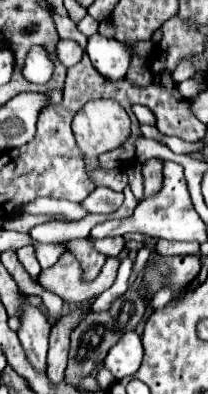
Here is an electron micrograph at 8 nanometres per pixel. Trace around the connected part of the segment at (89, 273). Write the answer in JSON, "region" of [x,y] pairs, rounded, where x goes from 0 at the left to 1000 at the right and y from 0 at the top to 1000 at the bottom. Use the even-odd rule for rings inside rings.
{"region":[[[351,609],[351,614],[332,614],[322,635],[341,635],[380,655],[380,665],[399,675],[399,706],[438,711],[476,695],[486,675],[505,665],[505,645],[476,645],[418,609]]]}

